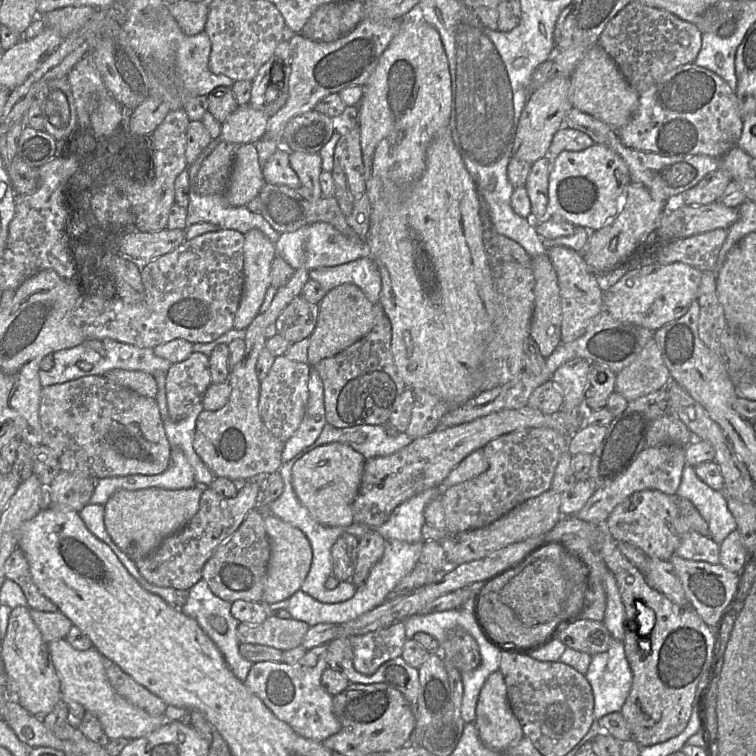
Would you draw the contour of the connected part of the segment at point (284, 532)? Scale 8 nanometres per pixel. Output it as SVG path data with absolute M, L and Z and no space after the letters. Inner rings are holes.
M272 513L265 514L265 527L270 542L271 556L264 581L262 603L273 604L291 597L301 589L311 567L313 552L307 536L299 528Z

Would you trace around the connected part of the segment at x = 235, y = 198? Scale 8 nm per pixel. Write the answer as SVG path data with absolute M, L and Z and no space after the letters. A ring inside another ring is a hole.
M254 143L239 145L231 170L228 186L223 193L236 207L246 206L256 198L265 185Z

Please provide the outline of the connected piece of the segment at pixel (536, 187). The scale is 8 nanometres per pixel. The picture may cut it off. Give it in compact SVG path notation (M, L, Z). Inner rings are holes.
M544 157L531 166L527 178L526 190L531 200L531 215L542 216L547 210L549 201L549 176L553 169L553 162Z

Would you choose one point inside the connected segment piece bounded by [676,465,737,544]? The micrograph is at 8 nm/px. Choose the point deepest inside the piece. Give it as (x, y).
(712, 505)

